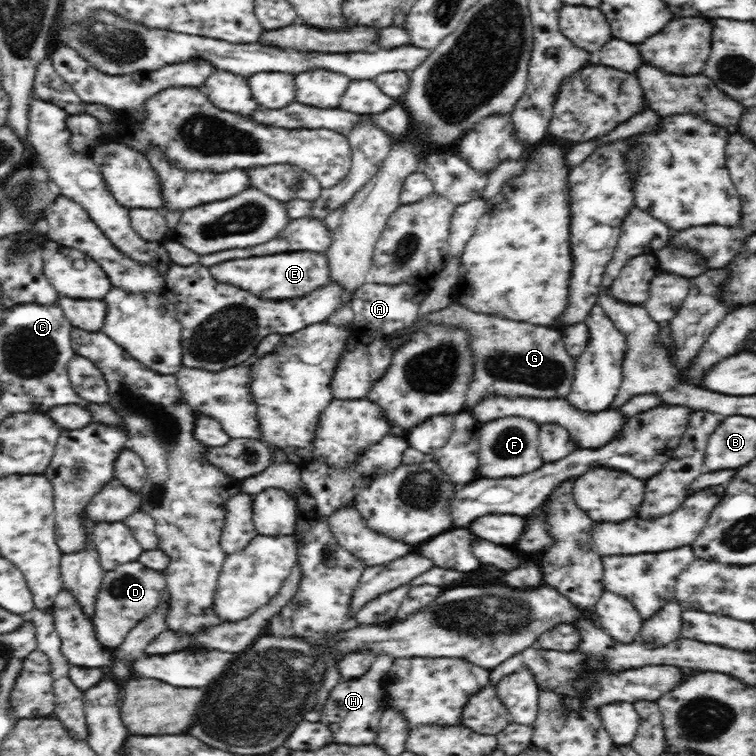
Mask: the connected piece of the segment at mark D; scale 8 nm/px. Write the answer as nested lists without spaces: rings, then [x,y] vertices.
[[[138,560],[118,564],[112,570],[105,571],[95,603],[95,616],[92,618],[95,638],[104,647],[115,650],[138,622],[159,608],[162,599],[170,599],[166,590],[166,577],[162,571],[152,570]]]

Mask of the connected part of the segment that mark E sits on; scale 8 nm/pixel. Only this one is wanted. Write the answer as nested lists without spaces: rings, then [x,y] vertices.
[[[294,251],[290,254],[286,252],[286,254],[272,254],[272,256],[260,256],[260,258],[256,256],[256,258],[222,262],[222,264],[212,266],[210,272],[218,282],[236,284],[244,290],[254,292],[256,297],[274,301],[304,296],[330,281],[330,263],[326,254],[311,251]]]

